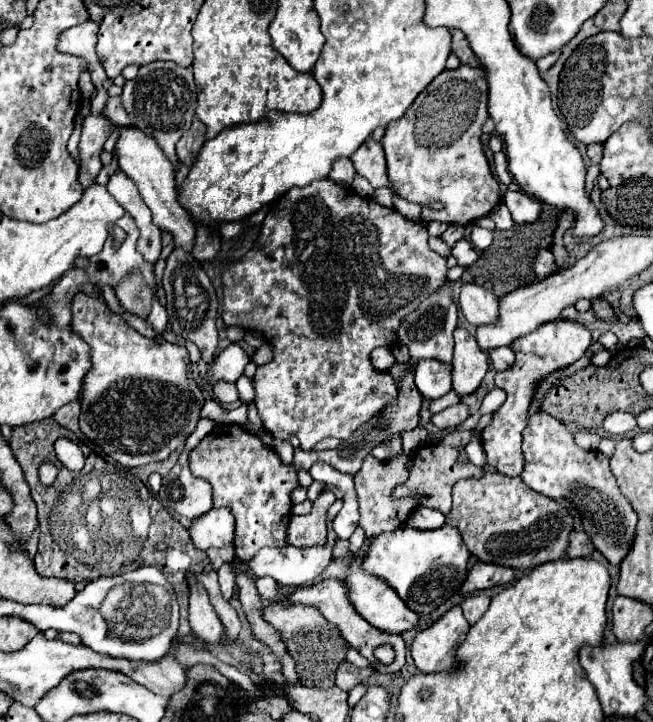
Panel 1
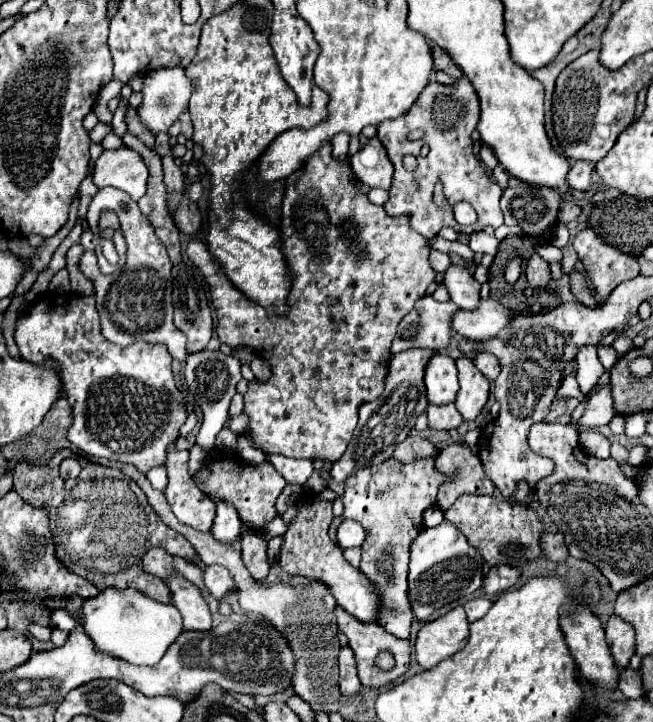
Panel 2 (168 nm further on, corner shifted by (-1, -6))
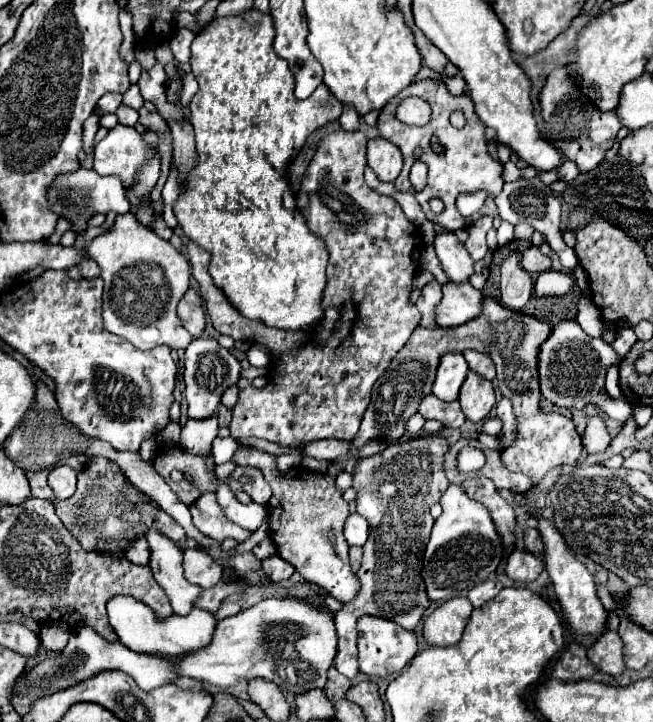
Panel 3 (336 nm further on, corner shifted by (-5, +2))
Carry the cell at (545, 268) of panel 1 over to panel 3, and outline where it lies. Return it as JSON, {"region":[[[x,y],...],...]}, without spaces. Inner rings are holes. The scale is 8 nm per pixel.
{"region":[[[530,246],[528,250],[522,252],[520,266],[530,274],[540,274],[540,272],[552,270],[552,260],[548,256],[544,256],[536,246]]]}

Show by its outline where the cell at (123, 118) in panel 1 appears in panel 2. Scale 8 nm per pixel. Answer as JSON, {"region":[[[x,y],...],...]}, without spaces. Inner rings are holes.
{"region":[[[128,108],[126,124],[128,124],[128,132],[132,132],[134,136],[138,136],[148,148],[154,148],[154,138],[156,138],[156,136],[144,126],[144,122],[140,122],[140,116],[136,114],[134,108]]]}

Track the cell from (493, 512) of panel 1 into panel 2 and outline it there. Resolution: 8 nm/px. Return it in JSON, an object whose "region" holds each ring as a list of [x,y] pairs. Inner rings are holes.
{"region":[[[520,484],[516,490],[516,504],[510,506],[508,498],[496,498],[496,496],[476,496],[476,494],[462,494],[446,512],[444,518],[458,526],[458,530],[468,538],[468,542],[478,548],[478,552],[484,556],[484,560],[492,566],[496,564],[510,564],[510,566],[522,566],[524,562],[542,558],[540,550],[540,534],[544,530],[542,522],[534,514],[530,506],[526,506],[526,498],[530,496],[530,488],[526,484]]]}

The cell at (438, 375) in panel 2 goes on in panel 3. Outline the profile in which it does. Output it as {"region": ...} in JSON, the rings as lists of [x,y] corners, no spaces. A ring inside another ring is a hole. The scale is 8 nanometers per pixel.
{"region":[[[448,352],[440,358],[438,370],[436,370],[436,382],[434,382],[434,396],[444,400],[444,402],[452,402],[458,398],[460,386],[466,378],[468,372],[468,364],[464,360],[462,354],[458,352]]]}

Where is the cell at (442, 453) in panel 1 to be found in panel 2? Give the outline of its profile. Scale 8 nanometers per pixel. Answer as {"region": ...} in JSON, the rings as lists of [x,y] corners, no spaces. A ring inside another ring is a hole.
{"region":[[[450,444],[436,458],[436,470],[442,474],[452,474],[458,468],[458,480],[444,482],[438,492],[438,506],[446,512],[454,500],[462,494],[494,494],[492,480],[484,474],[482,462],[468,446]]]}

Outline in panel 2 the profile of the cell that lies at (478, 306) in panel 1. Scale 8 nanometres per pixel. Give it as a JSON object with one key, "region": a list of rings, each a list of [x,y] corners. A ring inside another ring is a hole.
{"region":[[[450,264],[444,272],[444,286],[448,288],[450,300],[458,304],[458,308],[474,310],[480,302],[480,284],[476,282],[472,270],[462,264]]]}

